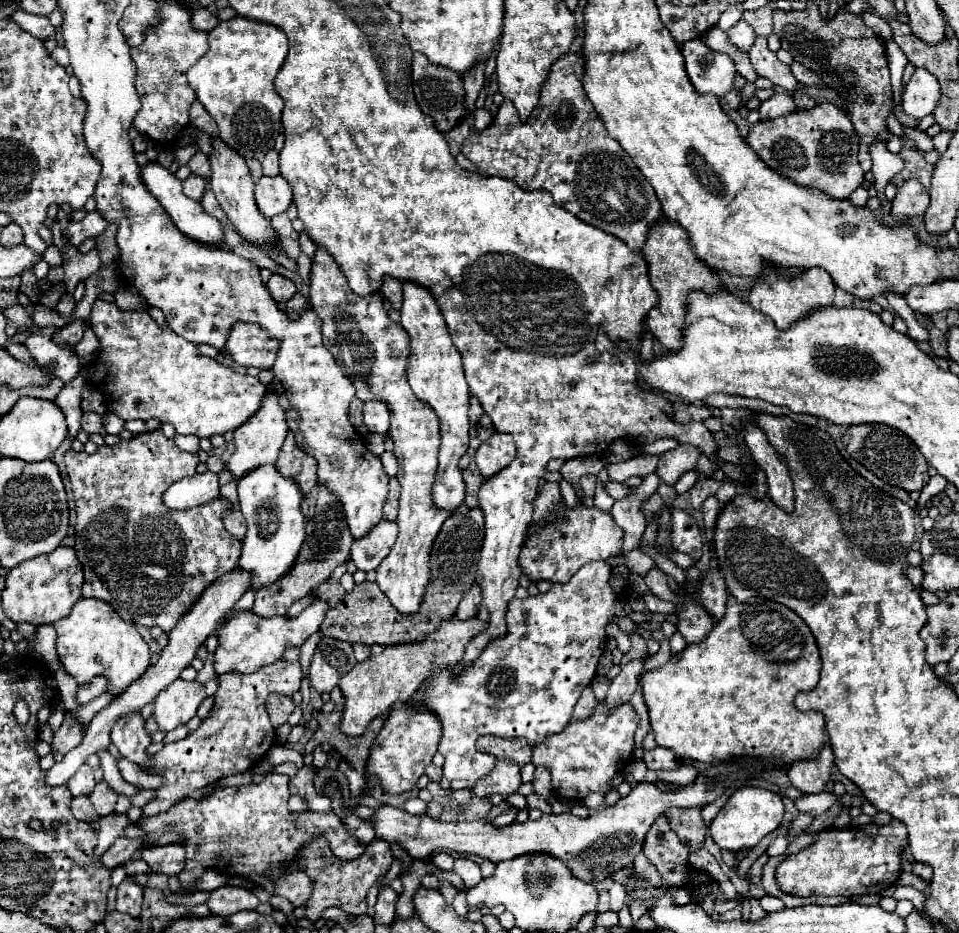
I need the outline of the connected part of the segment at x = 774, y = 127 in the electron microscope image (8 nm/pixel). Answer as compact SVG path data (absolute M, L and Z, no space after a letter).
M821 103L809 111L795 111L775 121L759 121L749 129L747 143L775 173L801 187L821 191L827 197L847 199L865 179L857 159L859 135L849 115L833 103Z

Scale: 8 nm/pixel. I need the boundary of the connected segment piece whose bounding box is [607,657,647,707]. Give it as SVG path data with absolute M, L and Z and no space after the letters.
M647 657L633 659L621 667L621 673L611 681L611 687L607 691L607 705L609 707L617 707L617 705L631 699L631 695L637 689L639 675L645 669L645 661L647 661Z

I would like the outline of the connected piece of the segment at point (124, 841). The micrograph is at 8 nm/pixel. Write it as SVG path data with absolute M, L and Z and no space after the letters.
M121 837L117 839L103 855L101 855L101 861L107 869L113 869L129 859L135 857L135 853L143 847L143 839L127 839L127 837Z

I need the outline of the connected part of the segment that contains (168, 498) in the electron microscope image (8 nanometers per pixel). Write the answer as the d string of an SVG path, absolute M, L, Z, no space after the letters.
M207 471L201 475L195 473L191 477L173 483L163 495L163 503L169 509L187 509L187 507L205 505L217 497L219 497L219 477Z

